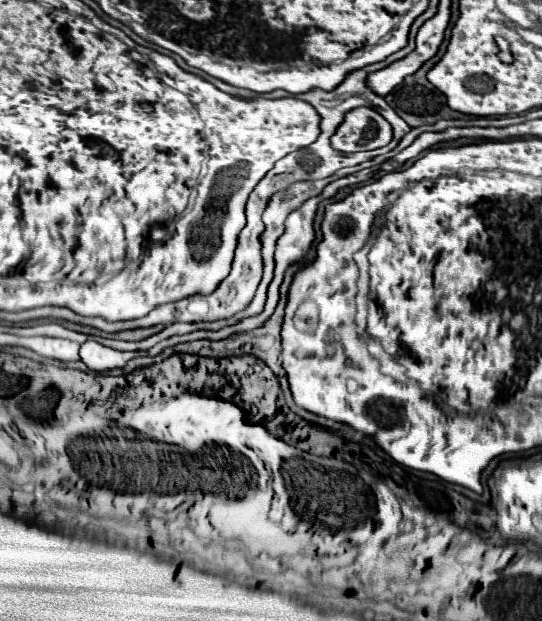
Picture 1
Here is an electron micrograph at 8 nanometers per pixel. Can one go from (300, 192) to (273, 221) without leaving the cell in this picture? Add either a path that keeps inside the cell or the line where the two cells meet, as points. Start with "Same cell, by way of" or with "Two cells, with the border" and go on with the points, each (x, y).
Same cell, by way of (293, 202)

